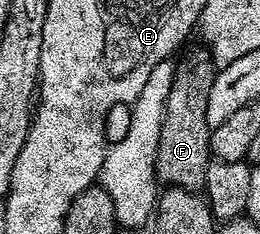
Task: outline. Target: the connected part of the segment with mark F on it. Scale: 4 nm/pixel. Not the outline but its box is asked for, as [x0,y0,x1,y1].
[157,50,215,189]

